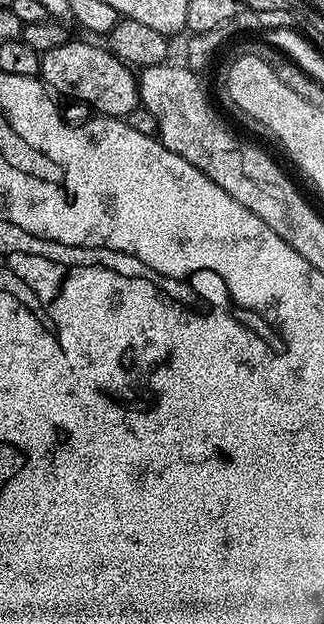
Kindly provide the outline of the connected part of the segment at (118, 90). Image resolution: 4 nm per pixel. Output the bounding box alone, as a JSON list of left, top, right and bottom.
[41,40,140,119]

